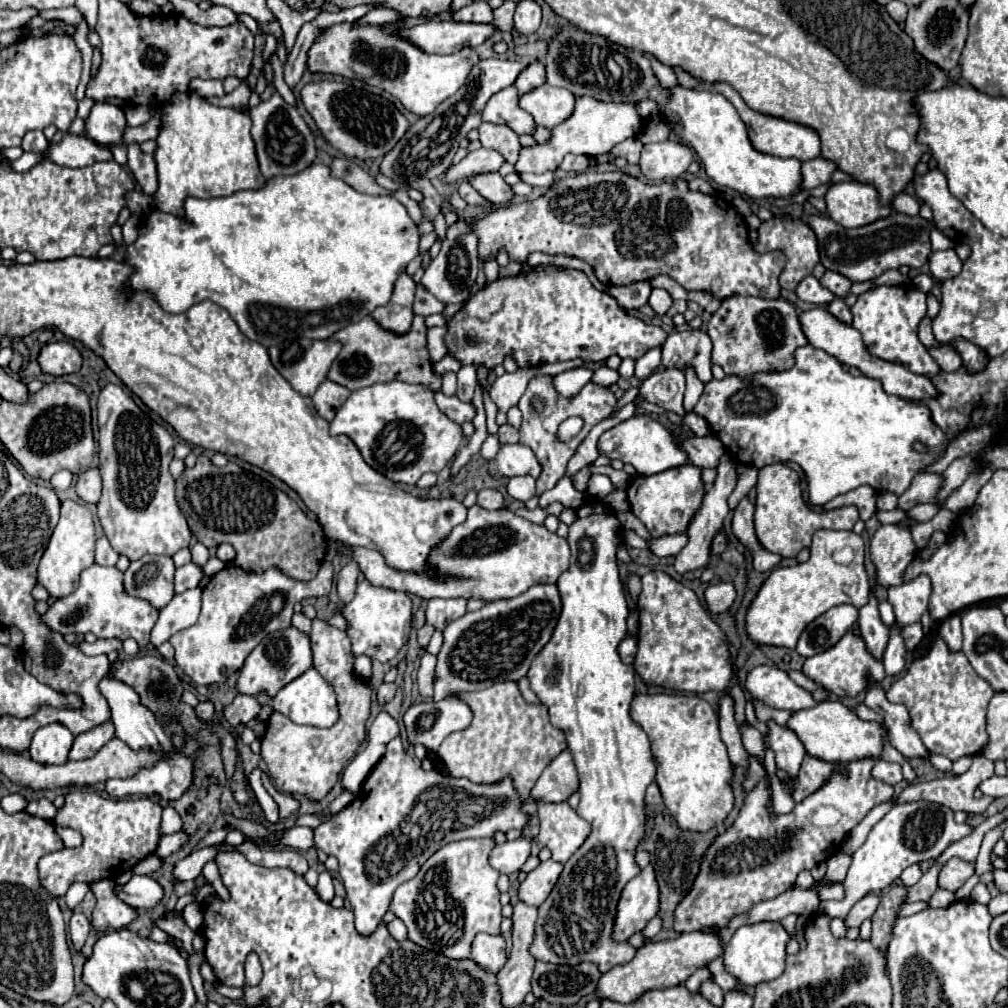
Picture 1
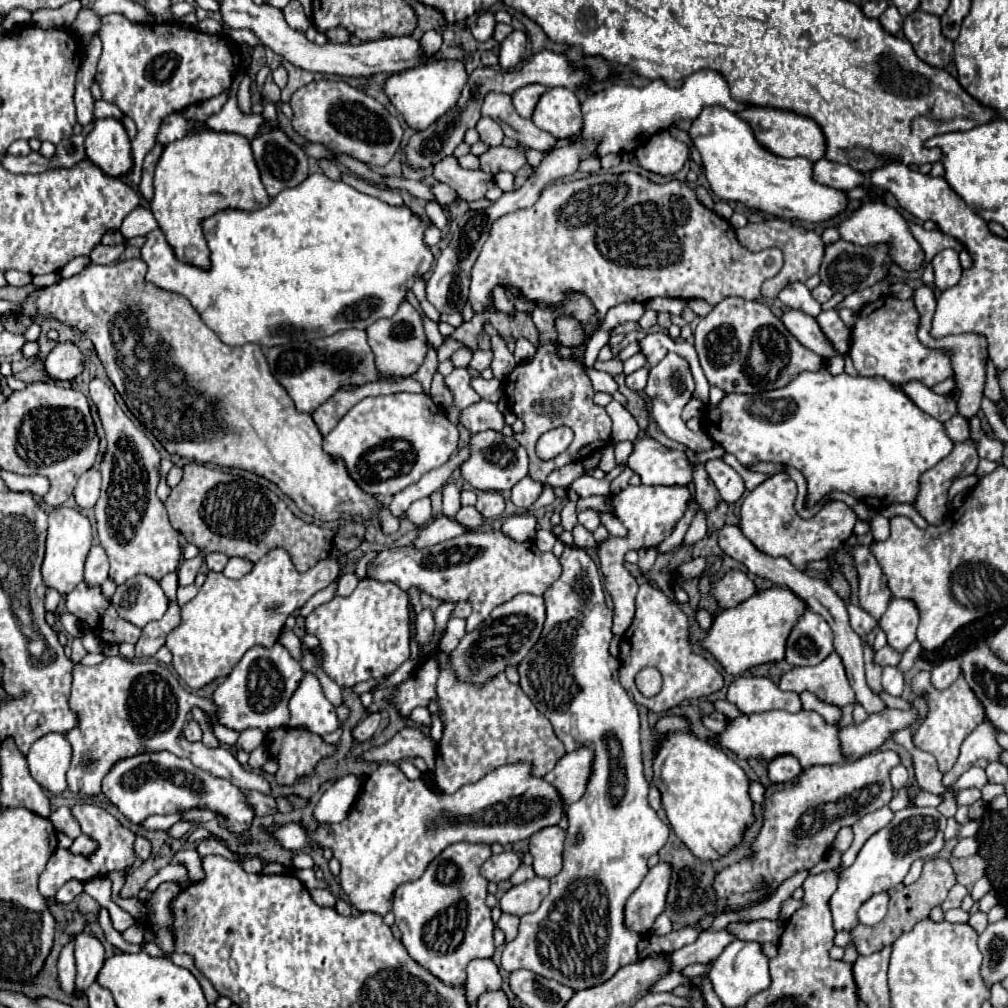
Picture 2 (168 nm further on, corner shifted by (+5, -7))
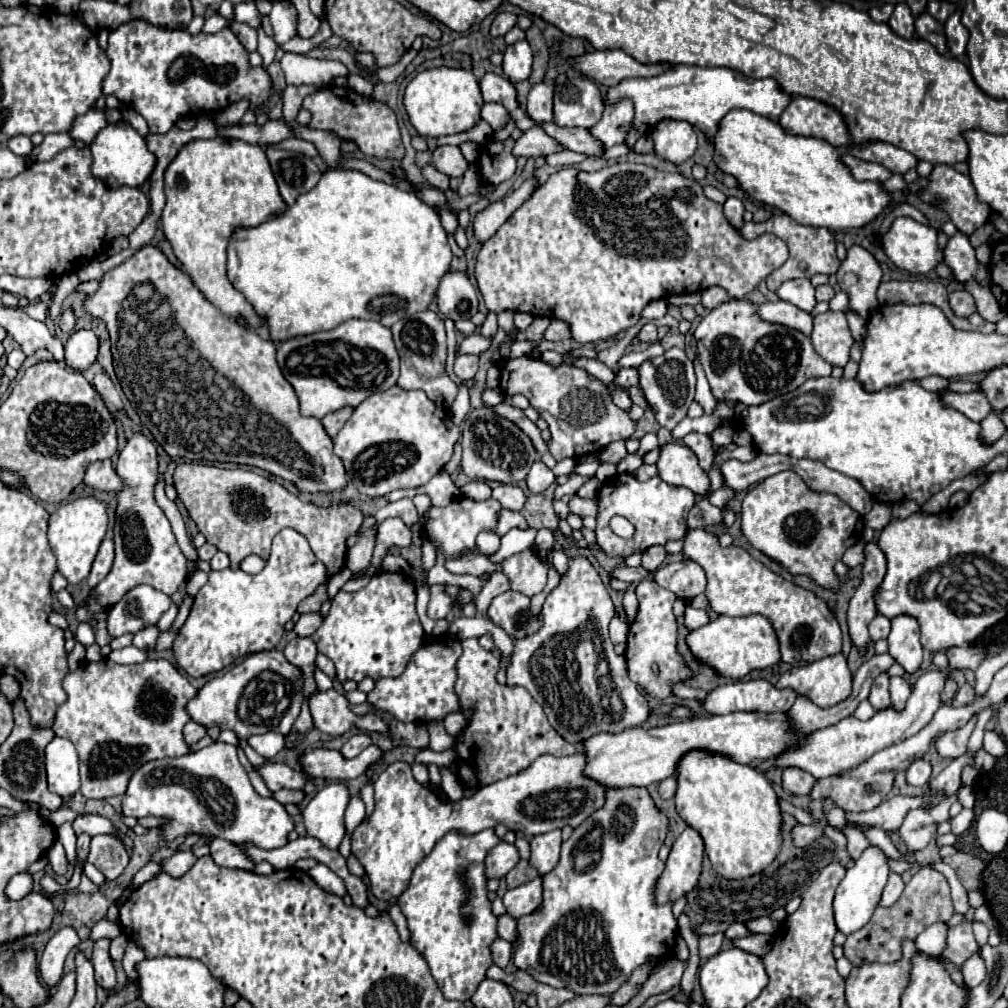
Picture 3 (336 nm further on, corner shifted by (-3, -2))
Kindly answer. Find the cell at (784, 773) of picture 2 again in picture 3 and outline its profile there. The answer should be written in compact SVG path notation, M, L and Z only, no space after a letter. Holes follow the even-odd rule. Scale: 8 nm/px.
M786 768L782 774L782 788L792 796L808 796L816 778L800 768Z

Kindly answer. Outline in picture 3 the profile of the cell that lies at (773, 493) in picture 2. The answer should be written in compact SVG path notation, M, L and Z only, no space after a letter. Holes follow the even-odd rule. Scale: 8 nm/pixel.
M792 470L766 478L750 490L742 502L742 534L756 550L778 562L790 574L806 574L818 586L834 592L840 590L840 578L834 574L834 564L850 546L860 542L862 528L864 520L856 510L836 494L810 490Z

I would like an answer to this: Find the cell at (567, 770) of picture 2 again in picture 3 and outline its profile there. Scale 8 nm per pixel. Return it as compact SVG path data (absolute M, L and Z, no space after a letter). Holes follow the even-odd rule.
M732 712L724 716L690 718L658 728L628 728L620 734L596 734L584 742L586 768L584 774L596 782L612 788L624 786L650 786L676 774L676 766L688 750L706 750L722 754L738 764L754 764L774 758L786 748L798 744L800 734L790 730L786 714L764 712Z

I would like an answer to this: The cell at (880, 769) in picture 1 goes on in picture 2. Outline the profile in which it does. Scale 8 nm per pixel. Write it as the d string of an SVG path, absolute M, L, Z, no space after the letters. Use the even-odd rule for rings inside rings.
M896 765L892 771L890 771L890 781L892 781L892 787L894 789L900 789L908 783L908 773L904 769L904 765Z

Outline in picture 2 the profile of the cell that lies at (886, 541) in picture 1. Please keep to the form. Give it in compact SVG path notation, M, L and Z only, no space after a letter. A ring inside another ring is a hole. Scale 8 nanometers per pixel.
M864 545L852 547L852 555L856 561L858 579L860 579L860 589L858 589L860 607L864 607L872 617L880 619L892 597L888 589L888 581L882 573L882 567L872 555L870 547L864 547Z

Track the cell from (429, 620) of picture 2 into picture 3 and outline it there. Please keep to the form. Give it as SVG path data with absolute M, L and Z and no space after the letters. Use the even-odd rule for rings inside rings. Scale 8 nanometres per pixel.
M430 586L430 604L428 604L428 618L432 620L440 620L446 618L446 614L452 610L454 602L444 594L442 586Z

